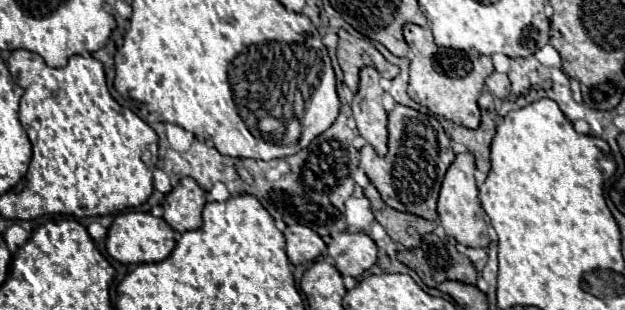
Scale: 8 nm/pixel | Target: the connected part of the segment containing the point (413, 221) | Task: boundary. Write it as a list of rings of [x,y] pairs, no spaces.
[[[369,184],[365,188],[365,196],[369,198],[371,202],[371,208],[373,208],[373,214],[375,214],[375,220],[387,230],[387,234],[403,244],[405,248],[417,248],[421,246],[421,240],[423,236],[431,234],[437,226],[437,222],[431,222],[431,220],[423,220],[419,216],[413,216],[413,214],[405,214],[405,212],[397,212],[393,208],[389,208],[377,188],[373,184]]]

